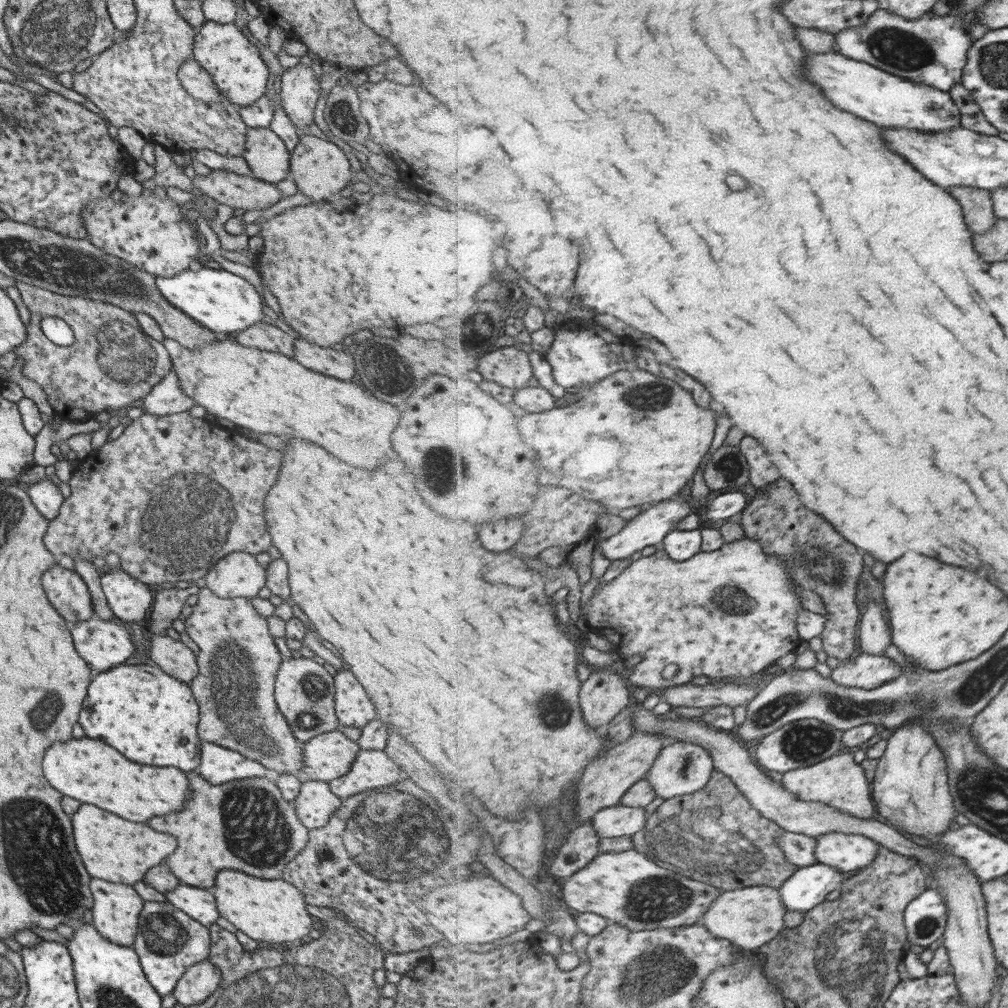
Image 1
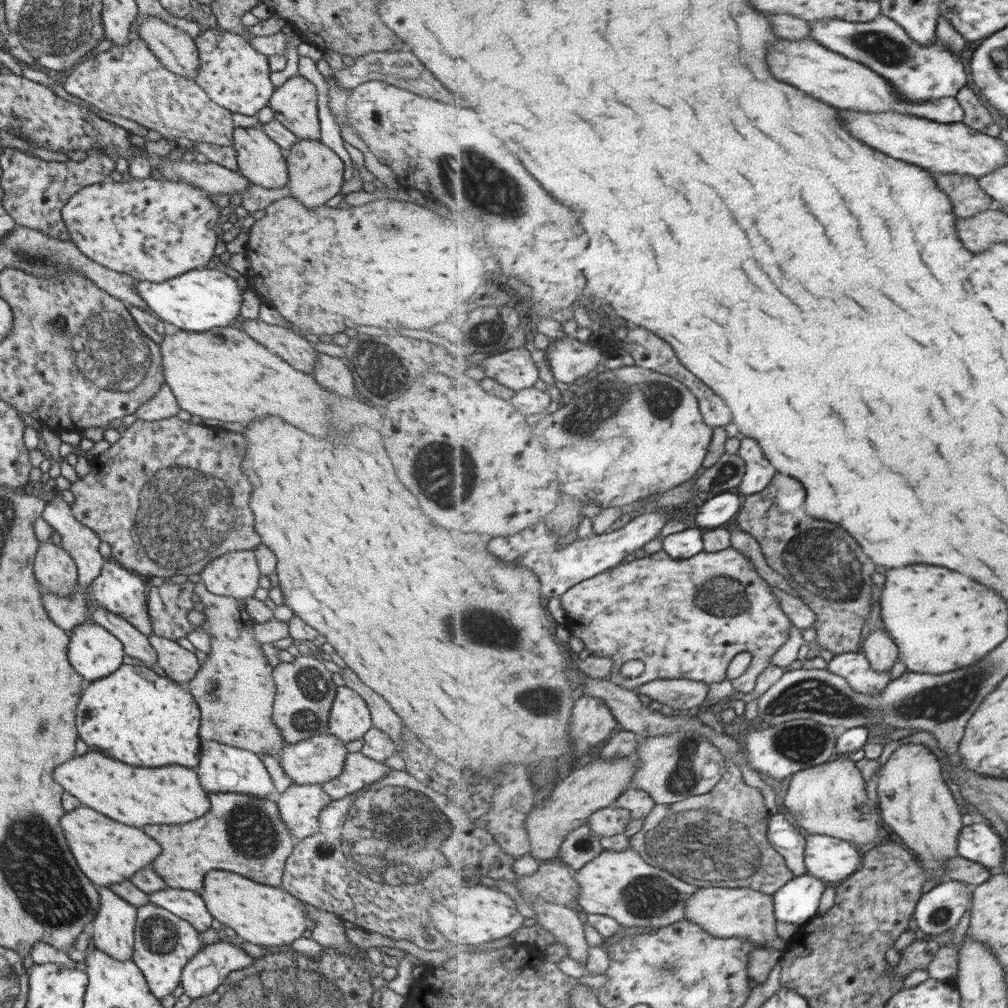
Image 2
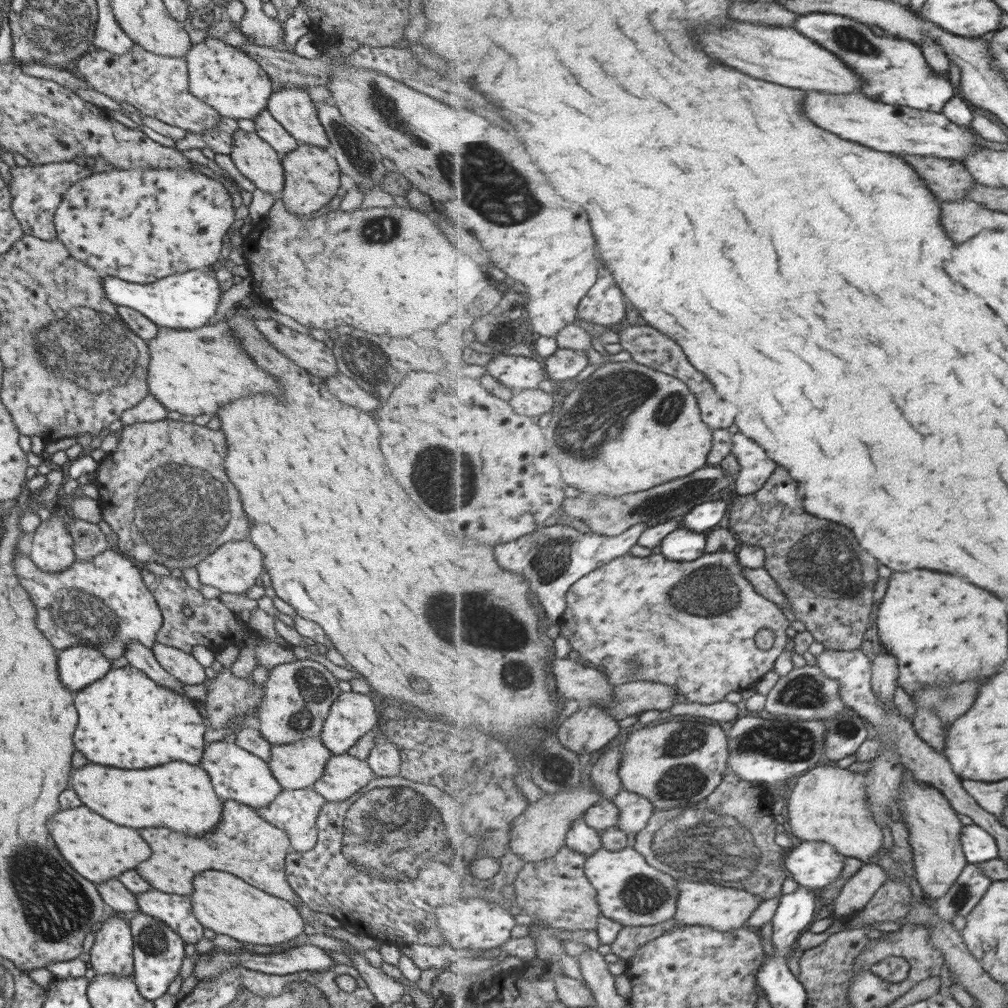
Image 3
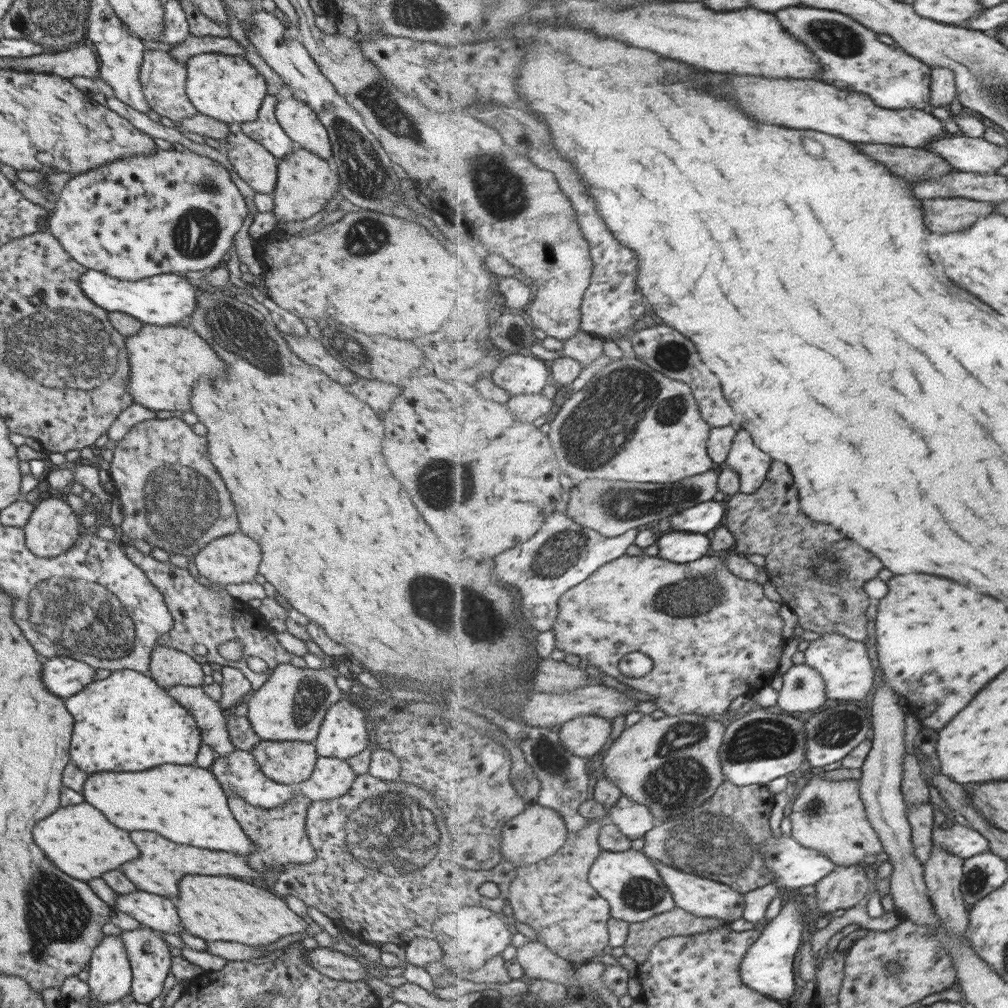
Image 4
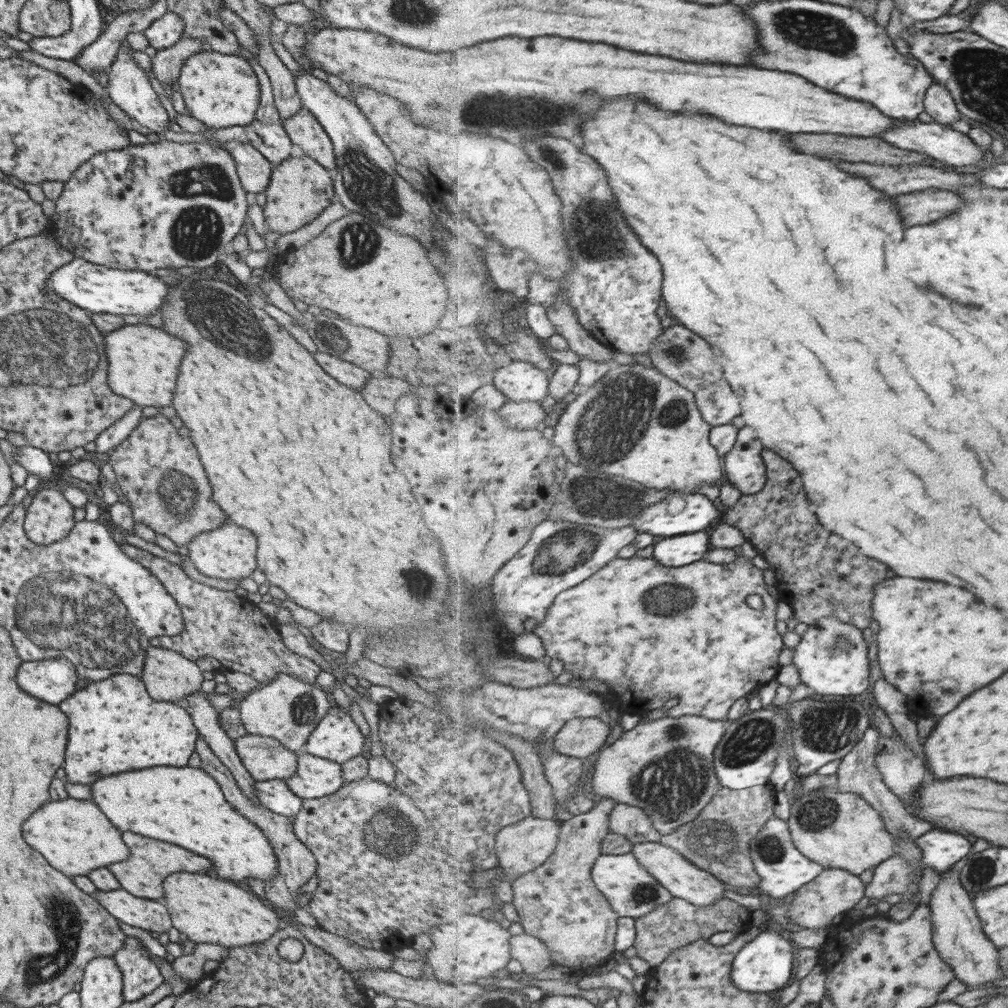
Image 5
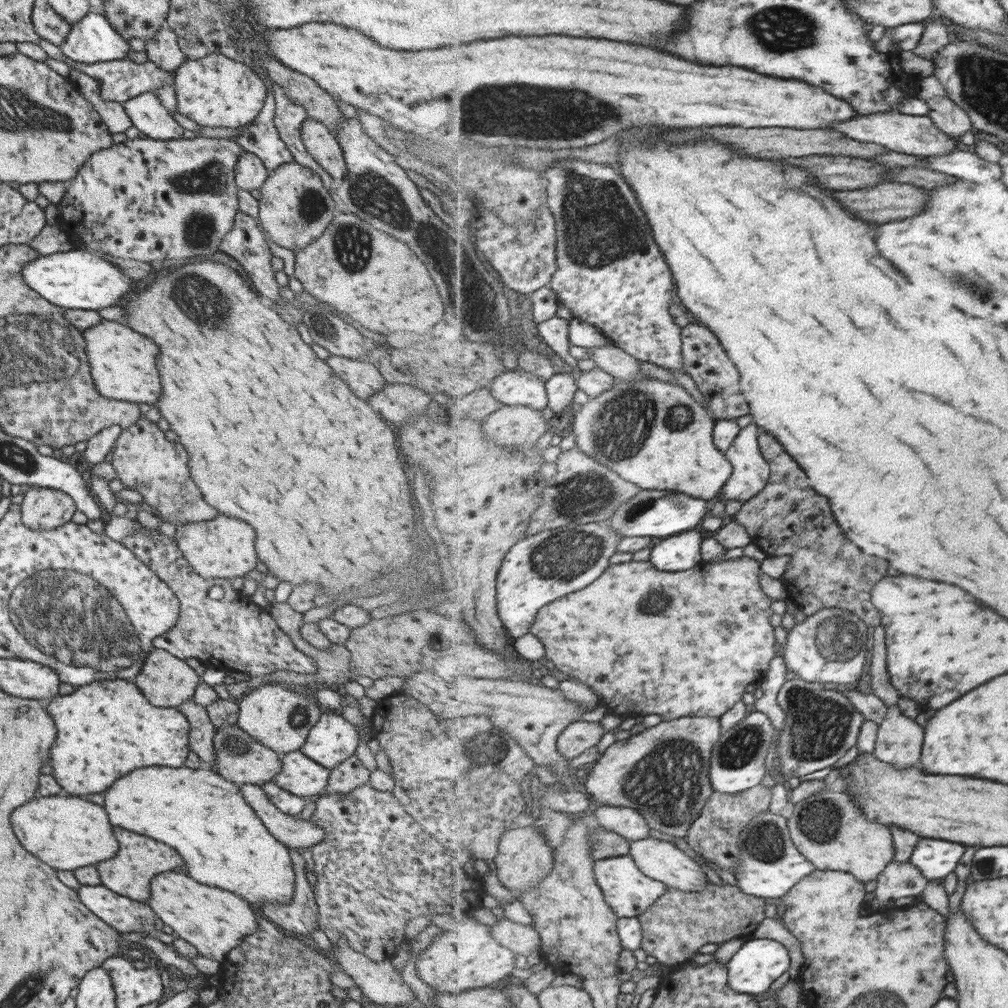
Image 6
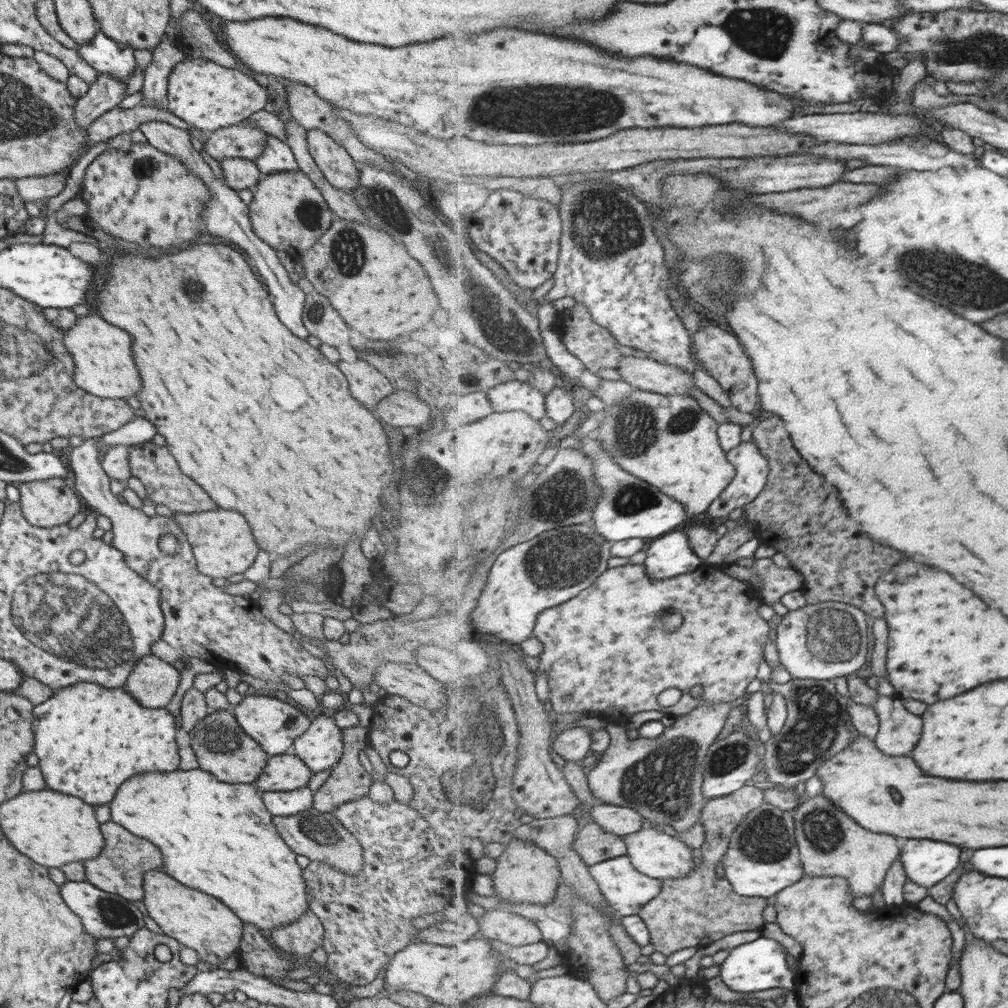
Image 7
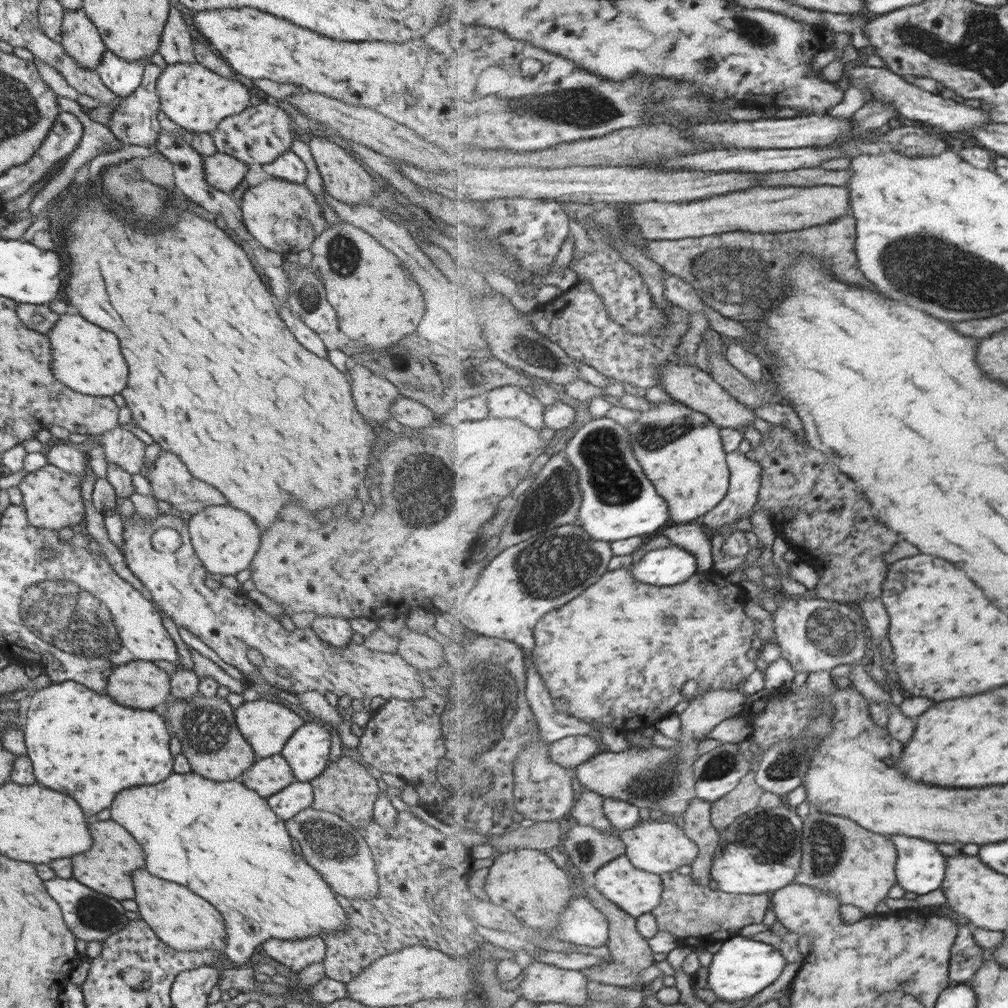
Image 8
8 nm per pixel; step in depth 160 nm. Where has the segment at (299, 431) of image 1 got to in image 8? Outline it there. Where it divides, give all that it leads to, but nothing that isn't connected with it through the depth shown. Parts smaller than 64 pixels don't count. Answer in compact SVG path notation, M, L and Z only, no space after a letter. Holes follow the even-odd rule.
M69 310L58 315L59 320L45 334L51 347L51 376L65 388L80 395L93 397L113 397L125 388L127 366L119 352L119 340L115 334L93 326Z

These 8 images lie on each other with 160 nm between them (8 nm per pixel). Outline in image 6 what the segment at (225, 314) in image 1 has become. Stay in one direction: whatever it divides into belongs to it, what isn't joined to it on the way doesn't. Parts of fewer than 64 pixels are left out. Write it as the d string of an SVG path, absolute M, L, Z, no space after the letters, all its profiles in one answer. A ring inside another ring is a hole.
M75 248L65 252L38 256L34 260L30 260L25 266L22 266L21 274L31 290L34 290L47 302L60 306L62 309L96 311L99 308L107 308L107 306L113 306L113 302L117 304L119 300L123 300L127 294L132 294L131 292L137 288L134 280L119 272L117 267L111 262L89 250L77 250Z

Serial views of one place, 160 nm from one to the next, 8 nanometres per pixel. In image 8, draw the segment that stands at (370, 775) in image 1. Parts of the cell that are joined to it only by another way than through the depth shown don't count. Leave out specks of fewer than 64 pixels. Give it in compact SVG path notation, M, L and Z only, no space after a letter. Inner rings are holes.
M280 755L257 760L237 779L264 799L294 781L292 770Z

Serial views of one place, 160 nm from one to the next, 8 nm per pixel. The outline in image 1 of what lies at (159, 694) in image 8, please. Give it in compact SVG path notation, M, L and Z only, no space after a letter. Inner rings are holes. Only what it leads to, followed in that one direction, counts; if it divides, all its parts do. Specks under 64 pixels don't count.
M152 635L147 654L165 674L187 683L198 673L193 652L167 635Z

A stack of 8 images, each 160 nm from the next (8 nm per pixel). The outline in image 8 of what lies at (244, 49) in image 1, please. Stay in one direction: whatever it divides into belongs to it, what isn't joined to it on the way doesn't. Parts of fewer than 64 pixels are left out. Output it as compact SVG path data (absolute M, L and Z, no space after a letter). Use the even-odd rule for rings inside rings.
M173 63L166 65L155 83L160 110L175 124L189 132L211 133L223 118L239 114L249 104L249 89L237 79L223 78L199 63Z

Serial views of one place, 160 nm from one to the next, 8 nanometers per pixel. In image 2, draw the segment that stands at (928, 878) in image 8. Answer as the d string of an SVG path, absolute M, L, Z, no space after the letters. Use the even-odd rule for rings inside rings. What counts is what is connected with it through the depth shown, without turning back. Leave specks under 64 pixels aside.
M973 823L964 826L959 838L959 857L977 862L987 869L993 870L994 874L1002 872L1003 862L1005 860L1005 845L1002 836L996 833L989 824Z

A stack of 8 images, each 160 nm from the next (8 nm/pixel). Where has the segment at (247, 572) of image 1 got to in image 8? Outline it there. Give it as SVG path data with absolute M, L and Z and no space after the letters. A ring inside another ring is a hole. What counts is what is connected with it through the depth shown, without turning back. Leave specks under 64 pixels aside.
M211 505L192 514L188 521L188 535L194 555L211 574L235 575L248 569L260 543L259 530L246 512L231 506Z

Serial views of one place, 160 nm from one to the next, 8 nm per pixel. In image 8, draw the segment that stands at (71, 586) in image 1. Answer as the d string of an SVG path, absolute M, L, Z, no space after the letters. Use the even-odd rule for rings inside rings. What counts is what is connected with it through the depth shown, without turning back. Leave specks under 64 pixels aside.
M46 463L37 472L26 474L16 487L21 491L21 504L24 506L26 519L31 526L57 532L69 526L75 531L83 531L80 524L81 517L84 516L83 502L80 496L79 478L76 476Z

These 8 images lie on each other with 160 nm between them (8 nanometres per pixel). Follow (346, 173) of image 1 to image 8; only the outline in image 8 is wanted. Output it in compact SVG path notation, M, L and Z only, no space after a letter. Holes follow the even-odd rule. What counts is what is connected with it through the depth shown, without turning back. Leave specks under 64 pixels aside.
M275 177L266 179L257 185L248 187L243 193L239 205L247 236L259 242L259 246L278 252L283 256L295 255L300 250L309 249L315 237L319 236L327 226L325 219L323 219L321 207L303 183L289 182Z

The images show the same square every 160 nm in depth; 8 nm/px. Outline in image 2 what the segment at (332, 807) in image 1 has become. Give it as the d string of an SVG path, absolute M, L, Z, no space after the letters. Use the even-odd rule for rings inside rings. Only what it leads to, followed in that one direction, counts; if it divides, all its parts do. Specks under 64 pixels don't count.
M320 784L289 785L286 790L279 793L275 800L281 820L288 826L289 834L295 842L317 833L320 826L319 816L324 806L327 806L332 798L323 792Z

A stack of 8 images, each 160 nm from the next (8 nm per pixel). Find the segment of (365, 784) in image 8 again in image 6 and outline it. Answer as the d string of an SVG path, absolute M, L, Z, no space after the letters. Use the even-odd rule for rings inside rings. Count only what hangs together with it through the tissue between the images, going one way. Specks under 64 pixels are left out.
M348 758L341 762L341 766L330 769L328 786L323 793L345 794L356 786L367 782L370 771L359 764L355 758Z

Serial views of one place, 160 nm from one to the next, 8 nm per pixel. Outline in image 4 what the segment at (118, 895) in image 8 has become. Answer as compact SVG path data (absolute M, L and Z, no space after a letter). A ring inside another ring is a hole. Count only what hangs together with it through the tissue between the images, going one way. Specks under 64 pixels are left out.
M129 832L129 838L135 842L139 850L139 858L135 862L127 862L121 866L123 874L133 883L135 891L147 892L147 894L157 894L165 898L171 898L177 894L177 882L185 874L213 874L213 876L233 876L233 878L253 878L262 880L269 888L274 884L278 874L273 870L269 872L253 872L247 866L246 858L235 856L229 852L213 852L213 850L199 850L193 846L181 846L165 840L159 834L153 832Z

